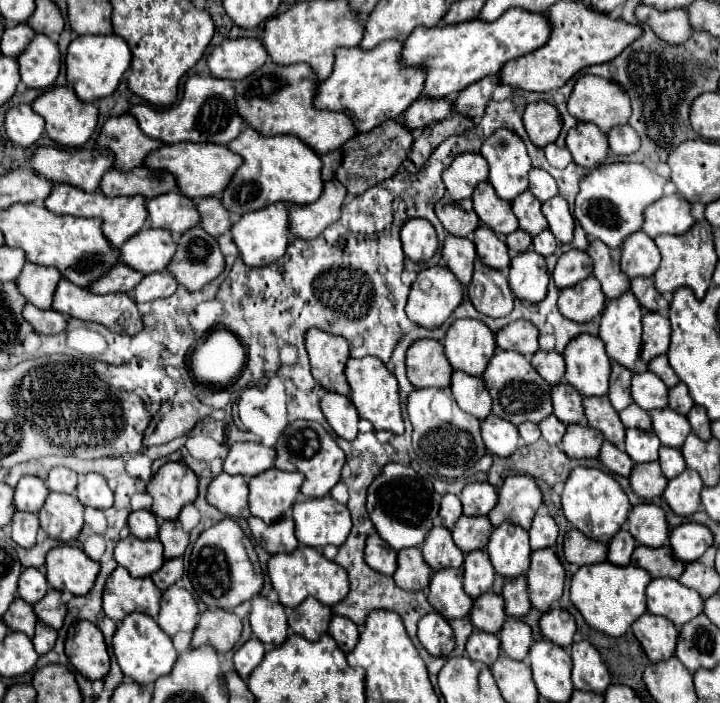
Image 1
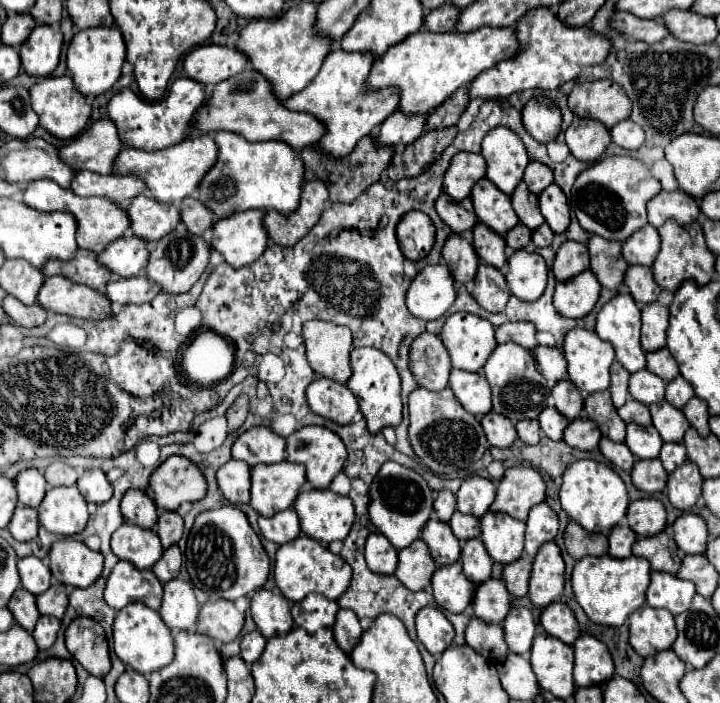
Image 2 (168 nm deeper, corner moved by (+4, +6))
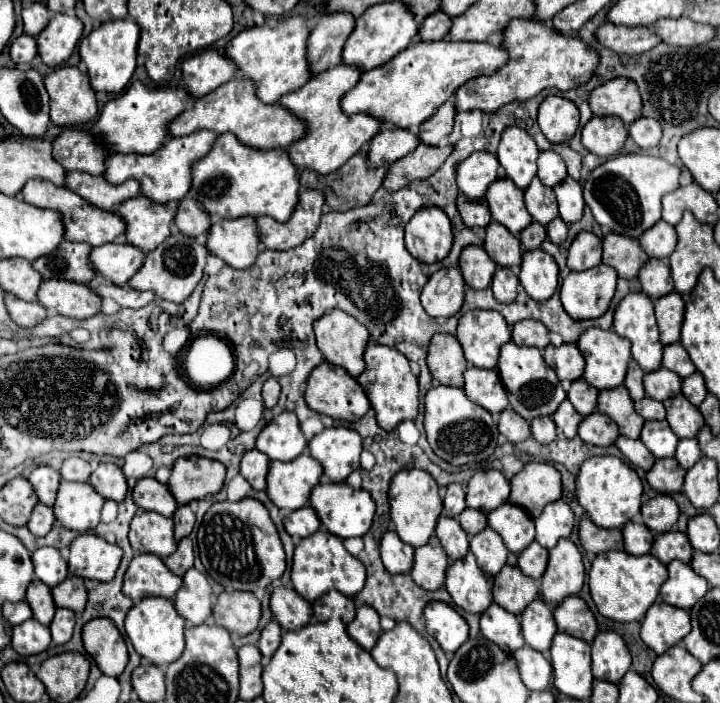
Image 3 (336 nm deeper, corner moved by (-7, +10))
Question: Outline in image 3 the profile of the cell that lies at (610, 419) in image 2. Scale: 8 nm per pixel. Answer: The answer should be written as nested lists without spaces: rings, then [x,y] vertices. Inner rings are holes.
[[[624,386],[600,392],[598,410],[610,416],[618,424],[618,430],[622,436],[628,436],[628,438],[640,436],[644,420],[640,418],[640,414],[634,412],[634,402],[630,400],[630,394]]]

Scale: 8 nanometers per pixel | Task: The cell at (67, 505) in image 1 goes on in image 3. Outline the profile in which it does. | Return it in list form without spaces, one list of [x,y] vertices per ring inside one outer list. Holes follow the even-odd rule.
[[[62,480],[54,504],[54,516],[66,528],[90,532],[100,522],[104,498],[88,482]]]

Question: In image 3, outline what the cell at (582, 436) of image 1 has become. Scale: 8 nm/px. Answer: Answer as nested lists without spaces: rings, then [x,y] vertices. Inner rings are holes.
[[[598,410],[586,416],[578,426],[578,436],[594,446],[610,446],[618,438],[618,426]]]

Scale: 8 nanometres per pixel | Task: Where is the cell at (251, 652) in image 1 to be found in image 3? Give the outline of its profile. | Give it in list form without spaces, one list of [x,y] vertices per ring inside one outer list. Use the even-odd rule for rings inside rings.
[[[270,622],[264,630],[262,630],[262,634],[260,634],[260,642],[258,642],[258,648],[260,648],[260,652],[262,652],[262,656],[268,660],[272,654],[274,654],[274,650],[280,646],[280,640],[282,640],[282,628],[280,628],[280,624],[278,622]]]

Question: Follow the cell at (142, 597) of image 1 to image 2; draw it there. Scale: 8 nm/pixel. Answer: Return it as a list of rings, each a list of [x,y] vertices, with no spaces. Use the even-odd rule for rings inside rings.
[[[117,562],[105,586],[105,602],[121,610],[129,602],[143,602],[159,610],[163,600],[163,584],[151,570],[137,570],[131,562]]]

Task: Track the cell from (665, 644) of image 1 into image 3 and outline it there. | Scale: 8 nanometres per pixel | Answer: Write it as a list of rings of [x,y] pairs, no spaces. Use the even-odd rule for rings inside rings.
[[[654,602],[644,620],[640,638],[656,654],[664,654],[670,646],[678,644],[690,632],[690,614],[682,608]]]

